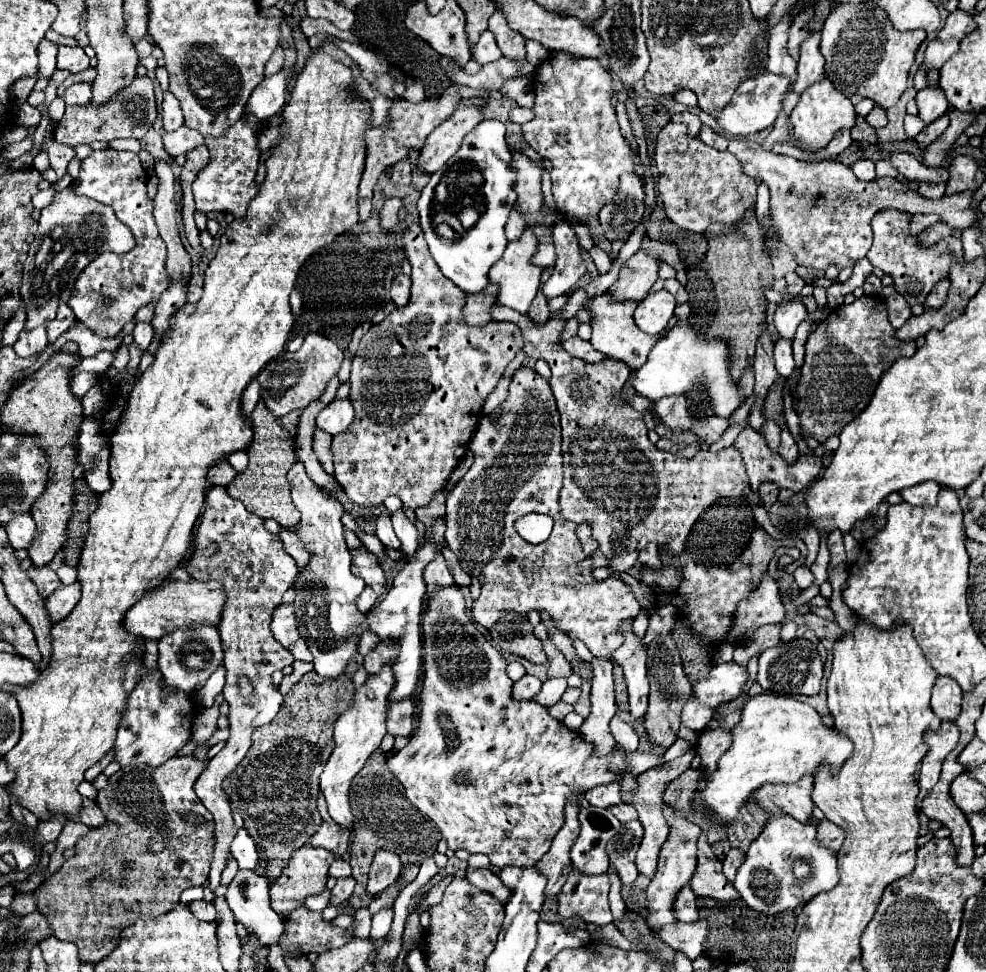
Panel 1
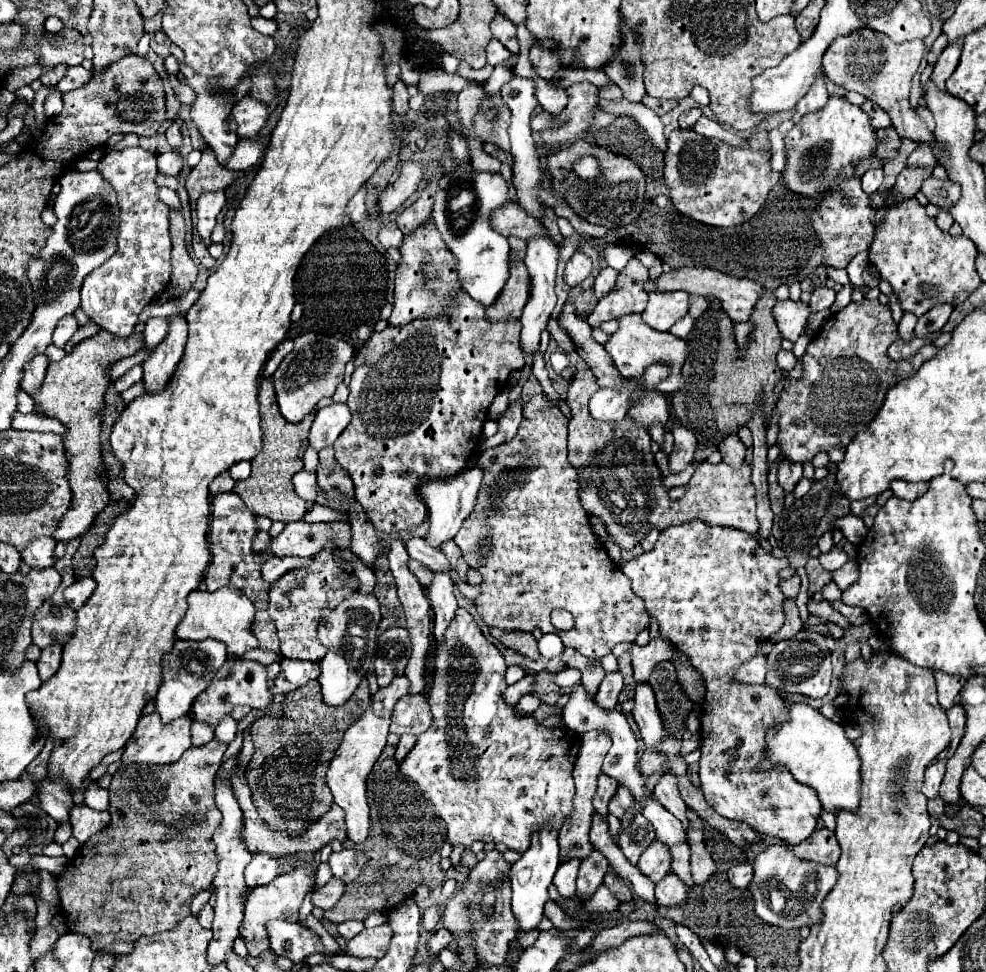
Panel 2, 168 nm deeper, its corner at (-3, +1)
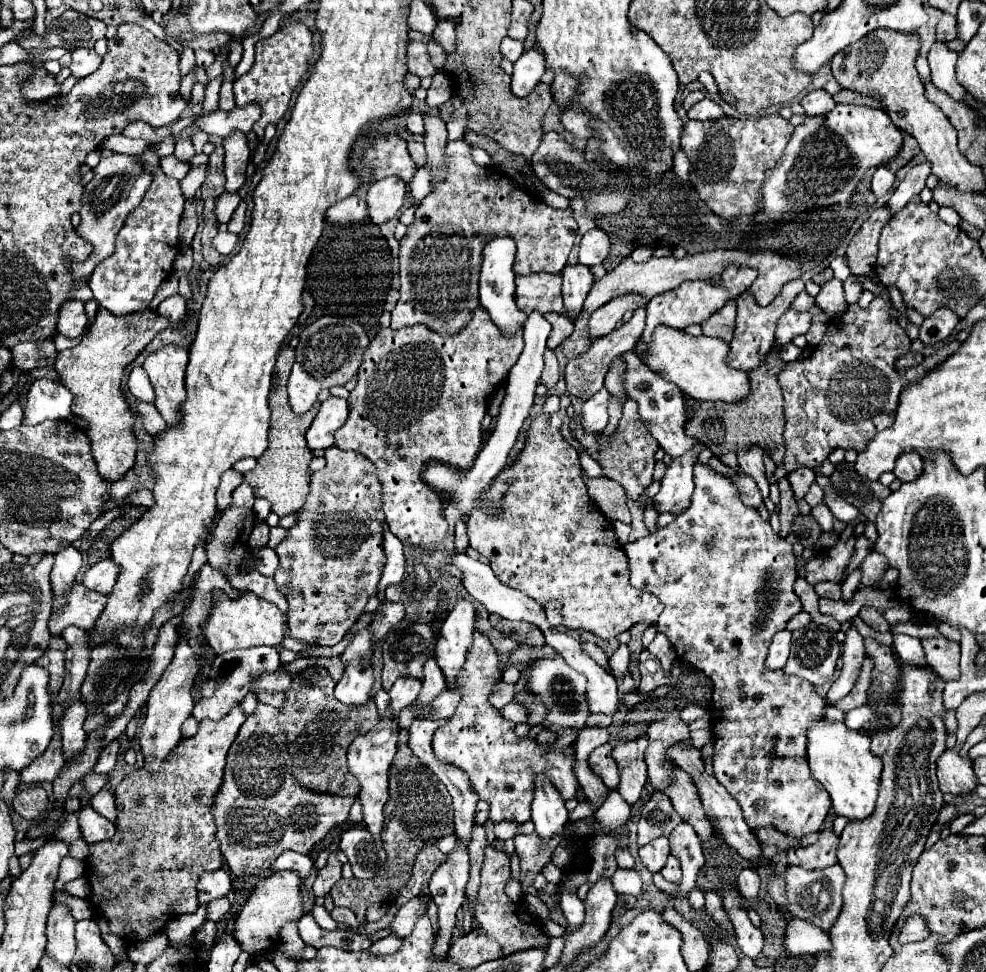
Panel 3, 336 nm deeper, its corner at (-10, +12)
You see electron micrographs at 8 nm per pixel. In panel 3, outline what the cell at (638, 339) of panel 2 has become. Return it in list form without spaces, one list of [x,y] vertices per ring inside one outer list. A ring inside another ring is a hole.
[[[659,325],[651,335],[649,347],[647,347],[647,343],[637,341],[635,349],[651,371],[659,373],[665,381],[675,383],[685,395],[689,395],[693,399],[735,403],[735,401],[747,397],[747,393],[749,393],[747,373],[727,365],[729,345],[721,339],[705,337],[705,335],[693,337],[693,335],[687,335],[685,331]]]

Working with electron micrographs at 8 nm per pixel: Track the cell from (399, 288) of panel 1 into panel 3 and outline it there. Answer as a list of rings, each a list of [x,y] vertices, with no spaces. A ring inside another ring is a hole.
[[[449,141],[445,155],[449,167],[445,183],[437,185],[437,189],[417,205],[415,221],[407,227],[407,233],[401,239],[401,251],[399,251],[401,299],[391,311],[393,329],[411,327],[415,323],[423,323],[443,335],[451,335],[457,333],[457,329],[463,329],[469,323],[471,313],[479,307],[479,265],[481,265],[483,241],[487,237],[495,235],[513,237],[517,243],[515,273],[529,275],[535,271],[561,273],[577,235],[577,223],[573,219],[571,209],[549,207],[535,195],[527,193],[523,187],[515,185],[507,177],[507,173],[495,167],[475,165],[469,153],[469,143]]]

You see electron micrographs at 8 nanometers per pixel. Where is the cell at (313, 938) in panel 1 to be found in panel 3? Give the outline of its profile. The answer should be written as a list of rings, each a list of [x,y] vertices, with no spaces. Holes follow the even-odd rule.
[[[315,905],[315,909],[313,909],[313,917],[315,917],[315,921],[317,921],[323,929],[329,929],[329,931],[337,929],[337,923],[331,919],[331,915],[327,913],[327,909],[325,909],[325,907]]]

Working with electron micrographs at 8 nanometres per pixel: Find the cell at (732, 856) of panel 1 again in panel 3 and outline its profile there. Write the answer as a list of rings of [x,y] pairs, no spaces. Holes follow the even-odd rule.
[[[743,869],[737,877],[737,885],[743,897],[755,899],[759,893],[759,875],[755,869]]]

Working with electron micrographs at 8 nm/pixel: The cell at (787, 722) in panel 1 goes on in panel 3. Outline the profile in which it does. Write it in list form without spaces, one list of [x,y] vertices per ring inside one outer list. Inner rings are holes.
[[[827,717],[813,719],[807,729],[807,761],[813,779],[829,793],[837,815],[857,821],[873,813],[883,765],[869,751],[869,735],[847,729],[843,721],[829,721]]]

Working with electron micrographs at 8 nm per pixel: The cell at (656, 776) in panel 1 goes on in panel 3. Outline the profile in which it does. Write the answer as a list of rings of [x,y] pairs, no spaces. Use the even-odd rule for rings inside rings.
[[[659,837],[659,839],[647,843],[645,847],[639,849],[639,859],[643,861],[643,865],[651,873],[661,871],[663,865],[667,863],[667,857],[669,857],[669,841],[667,841],[667,837]]]

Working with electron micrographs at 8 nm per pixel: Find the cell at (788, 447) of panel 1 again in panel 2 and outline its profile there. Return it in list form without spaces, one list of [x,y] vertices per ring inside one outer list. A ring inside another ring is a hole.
[[[782,460],[778,464],[778,482],[786,494],[796,488],[800,478],[802,478],[802,464],[792,464],[788,460]]]

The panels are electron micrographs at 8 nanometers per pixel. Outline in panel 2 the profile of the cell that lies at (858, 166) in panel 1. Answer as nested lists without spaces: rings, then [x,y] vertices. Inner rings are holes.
[[[880,168],[880,170],[868,170],[868,172],[862,176],[862,190],[864,190],[866,194],[874,194],[874,192],[880,188],[882,180],[884,180],[882,168]]]

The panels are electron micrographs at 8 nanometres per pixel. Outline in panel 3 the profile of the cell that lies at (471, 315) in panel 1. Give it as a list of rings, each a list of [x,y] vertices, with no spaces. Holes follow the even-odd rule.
[[[543,271],[531,275],[517,275],[515,285],[515,301],[525,315],[529,315],[535,309],[539,309],[541,313],[563,313],[561,275]]]

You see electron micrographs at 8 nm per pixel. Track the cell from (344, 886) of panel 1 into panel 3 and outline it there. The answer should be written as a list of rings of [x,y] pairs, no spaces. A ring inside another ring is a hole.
[[[333,853],[333,855],[329,857],[327,865],[325,865],[323,869],[319,869],[319,873],[317,873],[317,879],[315,879],[315,883],[313,883],[313,893],[315,893],[315,897],[325,897],[339,879],[341,879],[341,863],[339,863],[337,855]]]

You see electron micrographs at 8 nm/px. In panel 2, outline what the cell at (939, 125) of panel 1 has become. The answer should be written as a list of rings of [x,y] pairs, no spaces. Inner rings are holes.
[[[920,144],[906,162],[908,168],[934,168],[936,166],[936,158],[932,154],[932,148],[928,144]]]

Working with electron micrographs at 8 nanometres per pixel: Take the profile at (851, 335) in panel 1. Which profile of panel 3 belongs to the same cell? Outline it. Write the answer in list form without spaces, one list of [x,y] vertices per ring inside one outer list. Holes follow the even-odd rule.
[[[875,295],[865,309],[853,303],[841,317],[835,317],[827,323],[827,331],[809,359],[787,363],[787,367],[779,373],[787,421],[783,433],[783,467],[789,473],[795,471],[799,465],[807,465],[813,469],[819,467],[837,447],[863,451],[879,431],[891,425],[901,389],[909,383],[919,381],[927,371],[945,361],[961,345],[959,341],[951,341],[949,345],[943,345],[937,353],[927,357],[923,363],[897,371],[897,333],[891,339],[893,323],[897,321],[891,319],[891,301],[885,295]],[[867,325],[871,325],[869,339]]]

